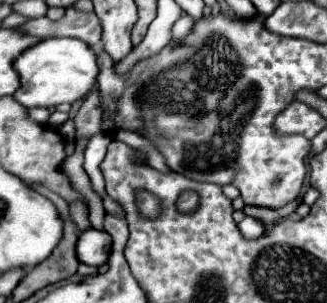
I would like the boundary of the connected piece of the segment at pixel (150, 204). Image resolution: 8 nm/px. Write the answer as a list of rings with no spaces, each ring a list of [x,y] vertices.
[[[139,191],[137,193],[137,203],[141,207],[141,213],[145,213],[145,217],[155,217],[159,213],[159,201],[157,201],[157,197],[147,193],[147,191]]]

